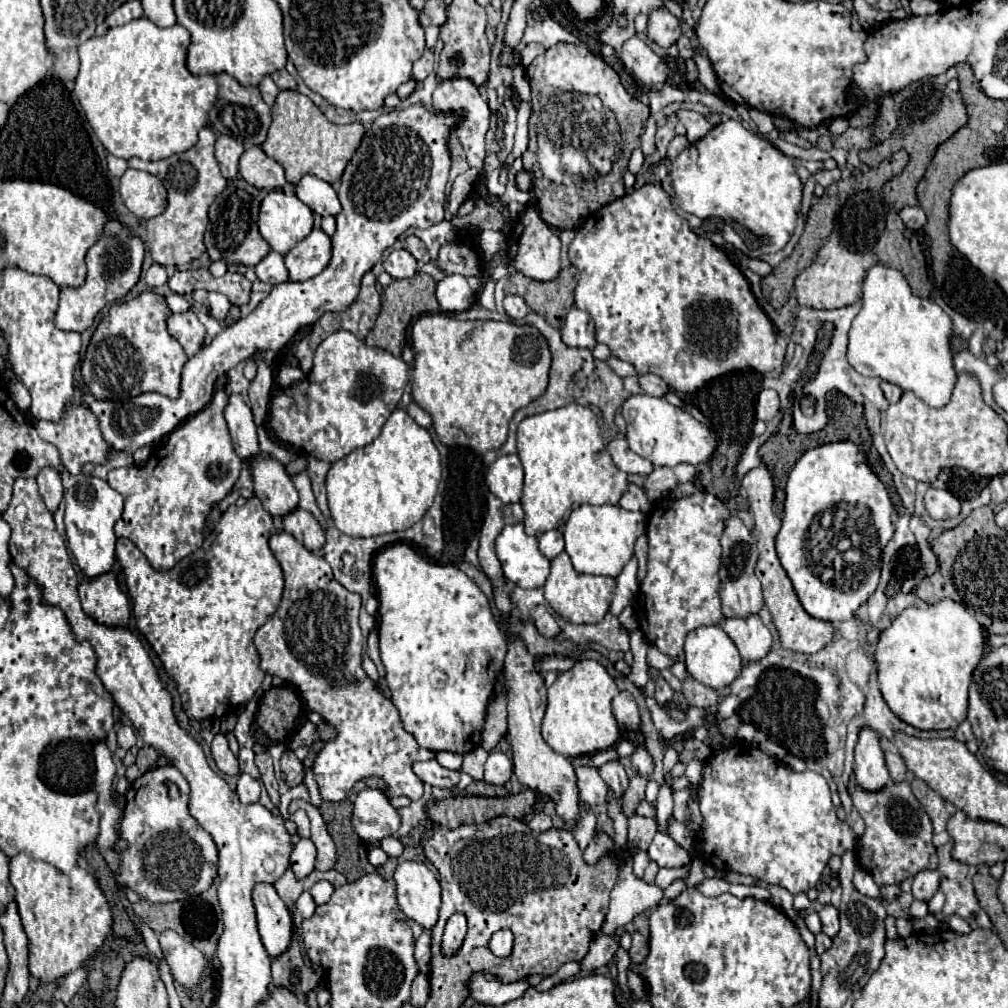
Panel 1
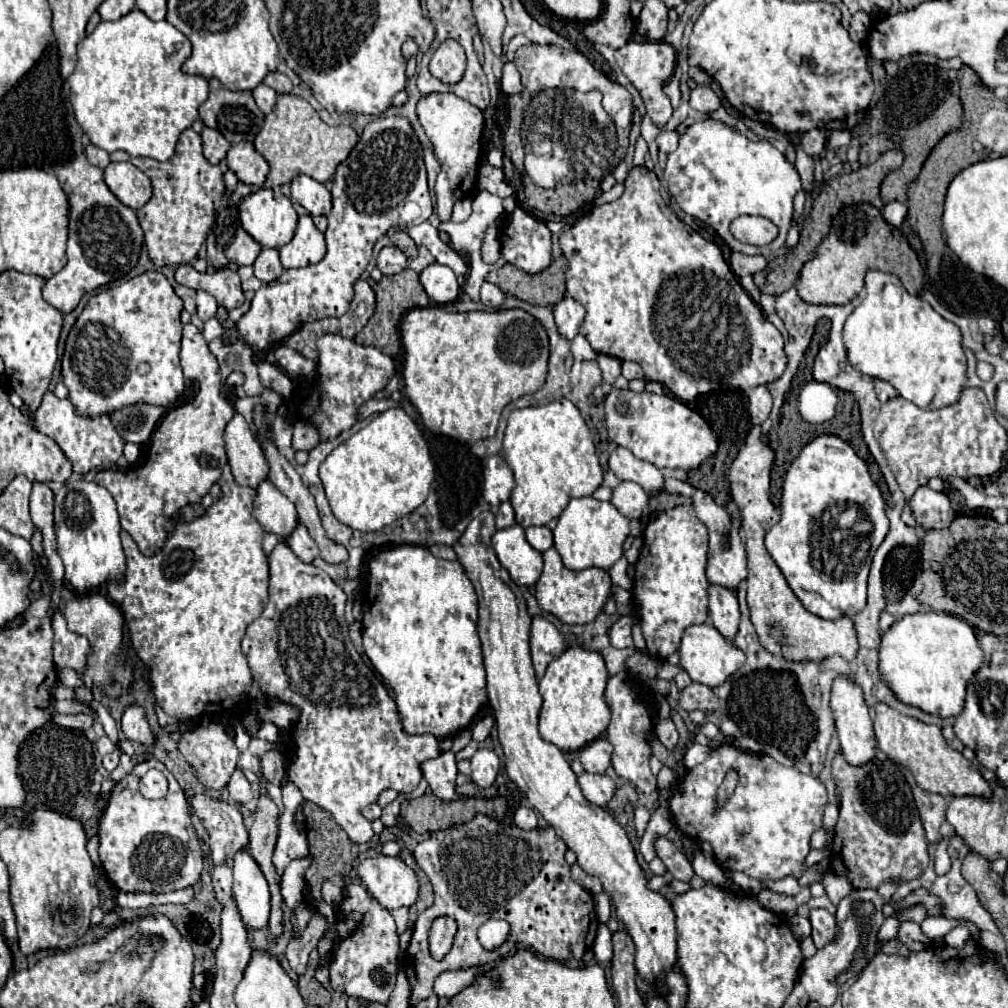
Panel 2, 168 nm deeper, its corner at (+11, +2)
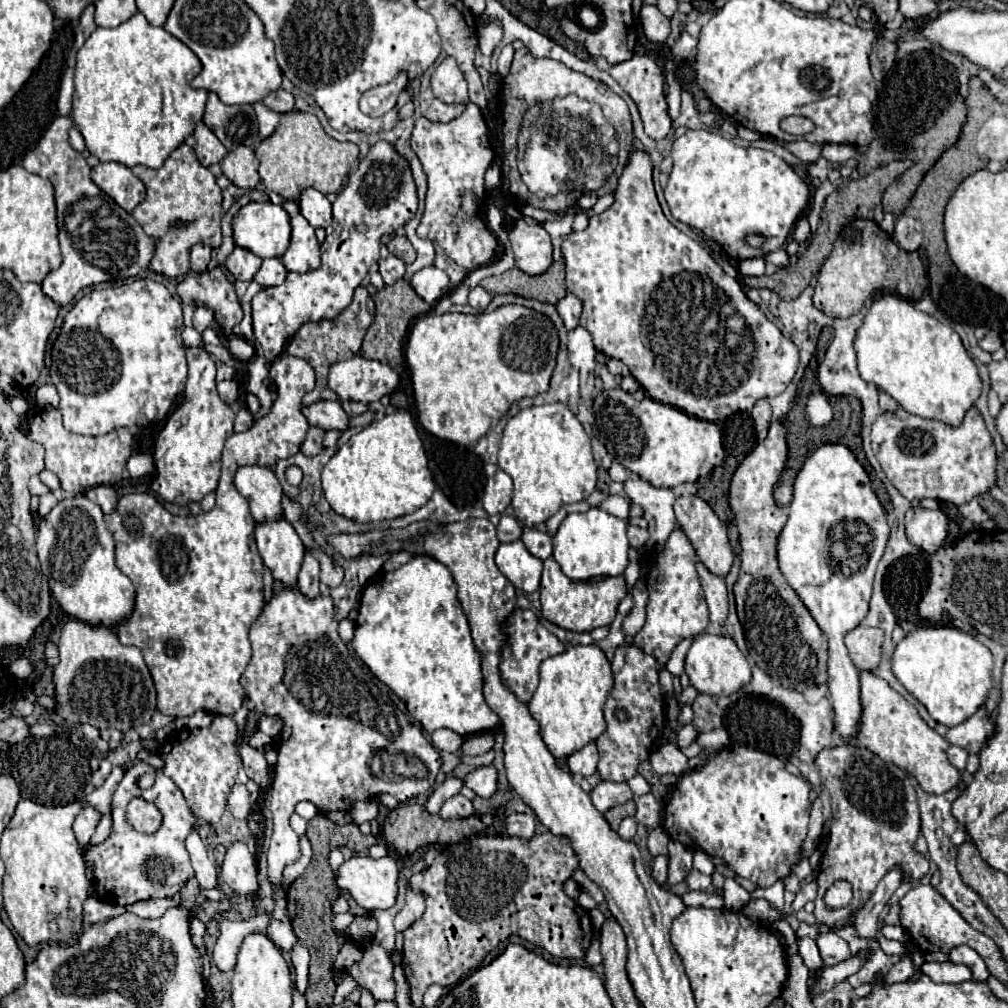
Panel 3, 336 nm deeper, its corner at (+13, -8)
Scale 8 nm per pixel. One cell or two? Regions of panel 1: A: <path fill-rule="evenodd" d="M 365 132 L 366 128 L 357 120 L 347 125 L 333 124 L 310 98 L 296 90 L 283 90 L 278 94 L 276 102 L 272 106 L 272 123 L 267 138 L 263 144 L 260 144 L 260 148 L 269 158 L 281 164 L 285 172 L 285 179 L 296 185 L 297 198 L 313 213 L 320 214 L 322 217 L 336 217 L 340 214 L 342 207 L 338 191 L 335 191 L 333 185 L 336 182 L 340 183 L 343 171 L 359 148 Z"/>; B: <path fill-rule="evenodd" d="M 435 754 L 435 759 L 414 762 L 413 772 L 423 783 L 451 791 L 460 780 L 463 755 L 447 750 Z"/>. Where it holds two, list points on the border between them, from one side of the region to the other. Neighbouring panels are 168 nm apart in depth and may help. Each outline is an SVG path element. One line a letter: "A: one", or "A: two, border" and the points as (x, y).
A: two, border (295, 184), (308, 173), (316, 175), (332, 185)
B: two, border (434, 759), (445, 767), (459, 770)

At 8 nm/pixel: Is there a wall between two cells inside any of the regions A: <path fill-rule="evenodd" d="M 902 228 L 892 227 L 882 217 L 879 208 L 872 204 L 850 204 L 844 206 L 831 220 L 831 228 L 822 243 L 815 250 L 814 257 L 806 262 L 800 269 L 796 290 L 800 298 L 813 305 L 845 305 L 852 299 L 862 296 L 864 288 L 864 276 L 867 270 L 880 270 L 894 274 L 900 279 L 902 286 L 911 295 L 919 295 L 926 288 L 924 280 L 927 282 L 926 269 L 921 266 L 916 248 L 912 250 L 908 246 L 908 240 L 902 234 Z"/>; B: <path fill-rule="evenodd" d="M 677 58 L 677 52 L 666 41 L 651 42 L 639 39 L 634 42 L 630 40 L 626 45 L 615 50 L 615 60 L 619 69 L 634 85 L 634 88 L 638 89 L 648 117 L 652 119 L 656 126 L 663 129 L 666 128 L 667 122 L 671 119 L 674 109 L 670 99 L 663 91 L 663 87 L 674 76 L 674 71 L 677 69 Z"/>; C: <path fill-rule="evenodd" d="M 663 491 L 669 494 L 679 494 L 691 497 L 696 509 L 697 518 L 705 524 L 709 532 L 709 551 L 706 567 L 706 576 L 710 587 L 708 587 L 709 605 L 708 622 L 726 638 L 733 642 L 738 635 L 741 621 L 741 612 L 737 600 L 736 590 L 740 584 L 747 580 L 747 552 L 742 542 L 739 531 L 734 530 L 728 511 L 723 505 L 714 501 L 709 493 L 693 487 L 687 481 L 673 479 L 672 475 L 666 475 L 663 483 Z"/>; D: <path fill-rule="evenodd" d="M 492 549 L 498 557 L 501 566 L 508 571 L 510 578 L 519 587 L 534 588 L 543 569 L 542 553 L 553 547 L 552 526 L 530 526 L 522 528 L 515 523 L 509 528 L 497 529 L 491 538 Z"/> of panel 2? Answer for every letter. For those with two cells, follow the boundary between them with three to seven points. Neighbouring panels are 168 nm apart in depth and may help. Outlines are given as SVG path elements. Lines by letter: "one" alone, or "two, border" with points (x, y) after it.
A: one
B: one
C: two, border (711, 585), (720, 585), (735, 592)
D: two, border (525, 529), (525, 539), (541, 553)

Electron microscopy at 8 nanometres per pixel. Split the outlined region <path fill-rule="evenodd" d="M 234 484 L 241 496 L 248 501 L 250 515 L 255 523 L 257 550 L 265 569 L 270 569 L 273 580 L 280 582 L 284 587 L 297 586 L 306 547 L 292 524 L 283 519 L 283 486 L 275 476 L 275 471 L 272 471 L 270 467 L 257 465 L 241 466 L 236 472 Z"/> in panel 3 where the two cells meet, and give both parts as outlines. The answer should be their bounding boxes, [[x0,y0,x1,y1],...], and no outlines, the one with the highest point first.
[[234,466,283,525],[255,519,305,587]]

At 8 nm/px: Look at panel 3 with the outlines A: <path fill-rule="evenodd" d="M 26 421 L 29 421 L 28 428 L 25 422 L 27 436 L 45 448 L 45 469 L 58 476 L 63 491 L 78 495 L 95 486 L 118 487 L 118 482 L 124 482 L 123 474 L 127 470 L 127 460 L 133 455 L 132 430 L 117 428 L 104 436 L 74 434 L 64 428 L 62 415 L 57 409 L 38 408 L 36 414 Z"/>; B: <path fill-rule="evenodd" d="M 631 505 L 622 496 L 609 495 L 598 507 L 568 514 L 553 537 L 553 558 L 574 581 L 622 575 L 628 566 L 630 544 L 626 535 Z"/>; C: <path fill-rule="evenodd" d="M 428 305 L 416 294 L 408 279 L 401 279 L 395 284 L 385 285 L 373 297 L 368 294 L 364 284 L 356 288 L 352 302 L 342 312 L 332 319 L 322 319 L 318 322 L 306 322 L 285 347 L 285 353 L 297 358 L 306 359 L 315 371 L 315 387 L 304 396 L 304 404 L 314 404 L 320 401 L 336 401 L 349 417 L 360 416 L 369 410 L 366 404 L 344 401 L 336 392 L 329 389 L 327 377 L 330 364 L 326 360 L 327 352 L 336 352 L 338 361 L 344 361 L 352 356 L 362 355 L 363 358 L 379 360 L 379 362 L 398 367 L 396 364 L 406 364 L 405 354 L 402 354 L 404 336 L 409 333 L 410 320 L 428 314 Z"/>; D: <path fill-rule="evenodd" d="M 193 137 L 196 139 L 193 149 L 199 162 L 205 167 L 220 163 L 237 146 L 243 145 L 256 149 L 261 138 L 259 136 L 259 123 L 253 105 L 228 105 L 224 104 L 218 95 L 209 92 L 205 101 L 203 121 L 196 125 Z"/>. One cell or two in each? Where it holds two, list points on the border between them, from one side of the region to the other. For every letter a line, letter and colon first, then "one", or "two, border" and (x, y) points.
A: one
B: two, border (596, 507), (600, 507), (617, 517), (627, 520)
C: two, border (373, 297), (373, 319), (363, 335), (359, 354)
D: two, border (203, 121), (217, 139), (229, 150)

